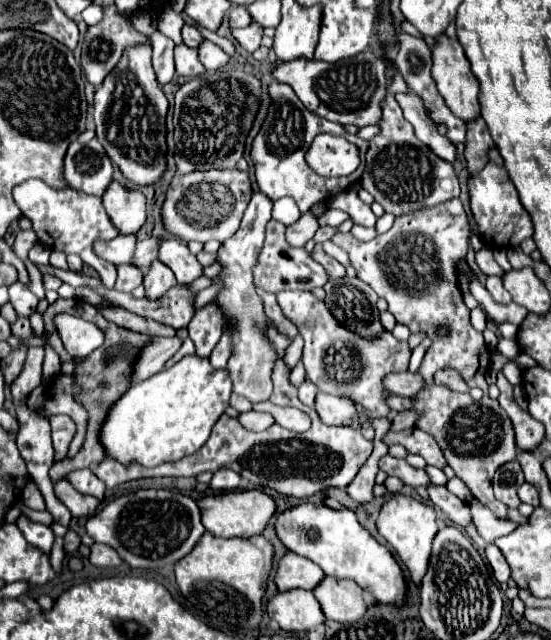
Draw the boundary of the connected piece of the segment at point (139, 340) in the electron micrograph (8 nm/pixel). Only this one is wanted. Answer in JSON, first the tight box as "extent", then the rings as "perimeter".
{"extent":[25,298,151,482],"perimeter":[[[59,298],[55,304],[49,304],[49,308],[47,308],[45,314],[43,314],[45,334],[43,334],[43,336],[29,336],[29,338],[25,340],[27,348],[31,348],[31,346],[41,346],[41,348],[51,346],[51,348],[59,354],[61,362],[71,362],[71,360],[73,360],[73,358],[65,352],[63,346],[57,346],[57,334],[55,334],[55,326],[53,326],[53,316],[55,316],[57,312],[67,312],[67,314],[79,316],[79,318],[83,318],[83,320],[87,320],[87,322],[95,322],[95,324],[103,330],[103,334],[105,334],[105,344],[103,344],[101,348],[97,348],[95,352],[91,352],[87,358],[83,358],[83,360],[79,360],[79,362],[75,364],[75,370],[73,370],[73,376],[75,376],[75,400],[87,410],[89,422],[87,422],[85,442],[83,442],[81,450],[79,450],[73,458],[63,458],[61,462],[55,462],[55,464],[51,466],[49,476],[51,476],[53,482],[59,480],[59,478],[63,478],[63,476],[67,476],[67,474],[73,472],[73,470],[91,468],[93,464],[99,464],[99,462],[103,462],[103,460],[107,458],[105,448],[103,448],[103,444],[101,444],[101,428],[103,428],[103,424],[105,424],[105,418],[109,416],[109,410],[115,406],[115,402],[133,386],[131,374],[133,374],[133,370],[135,370],[135,360],[139,358],[139,352],[151,342],[151,336],[147,336],[147,334],[133,332],[133,330],[127,330],[127,328],[119,328],[119,326],[115,326],[113,322],[107,322],[95,306],[91,306],[89,302],[85,302],[85,300],[81,300],[81,298],[69,298],[69,300]]]}

